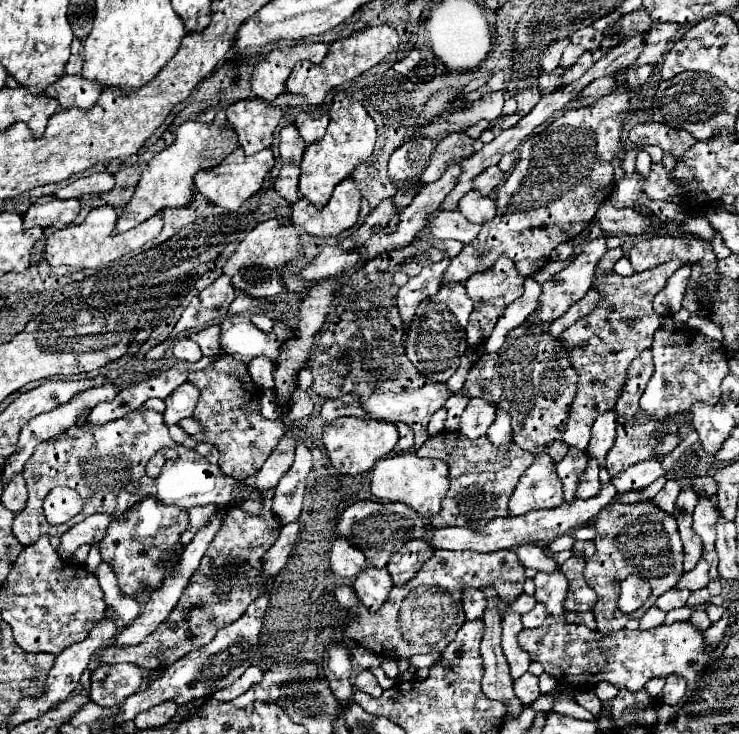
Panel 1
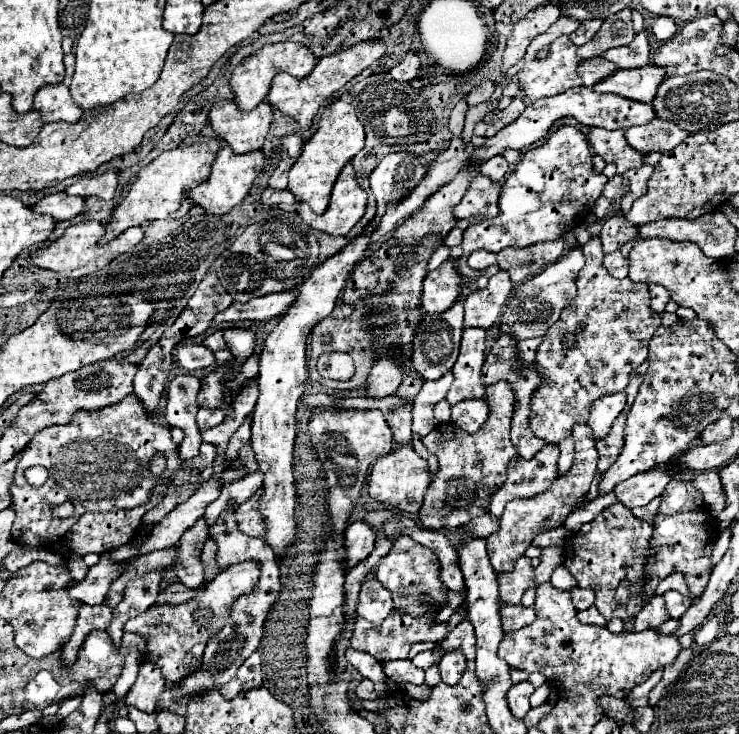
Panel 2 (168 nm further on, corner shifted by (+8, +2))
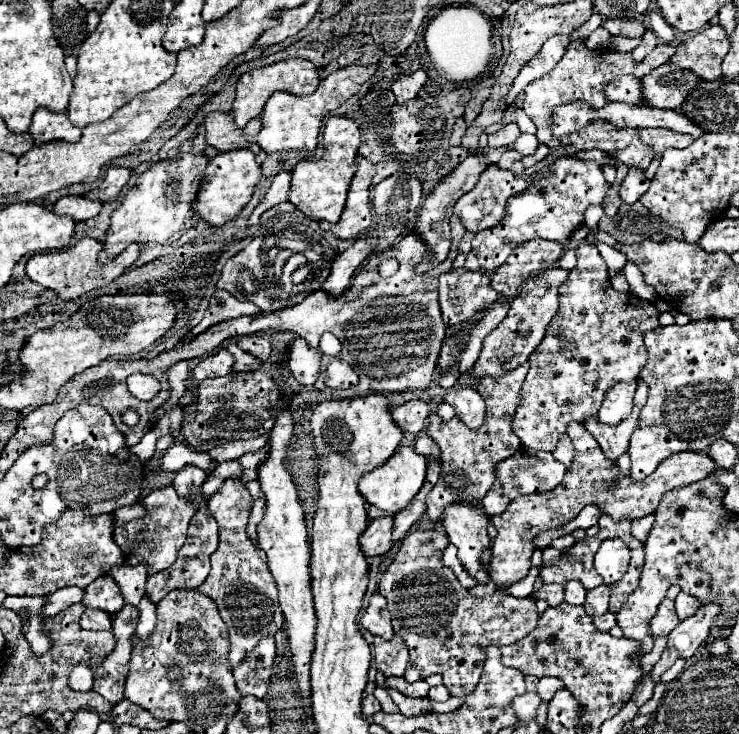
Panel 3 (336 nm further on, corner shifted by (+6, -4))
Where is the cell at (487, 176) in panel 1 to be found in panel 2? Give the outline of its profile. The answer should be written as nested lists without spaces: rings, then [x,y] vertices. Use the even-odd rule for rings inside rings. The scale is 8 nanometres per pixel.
[[[495,155],[495,157],[491,157],[489,161],[485,161],[481,165],[481,173],[491,177],[493,181],[503,181],[503,177],[509,173],[509,163],[505,163],[503,157]]]

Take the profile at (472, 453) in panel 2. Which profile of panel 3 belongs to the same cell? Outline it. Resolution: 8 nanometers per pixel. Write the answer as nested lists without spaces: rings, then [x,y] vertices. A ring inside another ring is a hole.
[[[523,363],[515,371],[495,381],[491,377],[481,379],[481,383],[477,385],[477,391],[479,395],[485,397],[487,419],[483,427],[475,431],[467,429],[467,425],[459,417],[453,417],[451,421],[441,421],[437,415],[431,415],[427,435],[441,447],[439,481],[427,495],[427,515],[431,521],[439,521],[443,509],[451,503],[481,501],[495,481],[495,473],[493,473],[495,463],[511,457],[521,447],[519,437],[511,431],[511,417],[519,405],[519,391],[525,381],[527,369],[529,369],[529,363]]]

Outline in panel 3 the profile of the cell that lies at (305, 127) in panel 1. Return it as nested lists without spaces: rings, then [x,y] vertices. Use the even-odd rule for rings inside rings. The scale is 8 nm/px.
[[[279,173],[279,175],[275,175],[271,189],[269,189],[269,191],[267,191],[267,195],[263,197],[263,201],[255,207],[255,211],[251,213],[251,217],[249,217],[249,225],[257,225],[257,223],[259,223],[261,213],[265,213],[267,209],[271,209],[271,207],[275,207],[275,205],[279,205],[279,203],[287,201],[287,193],[289,193],[289,179],[291,179],[291,175],[289,175],[289,173]]]

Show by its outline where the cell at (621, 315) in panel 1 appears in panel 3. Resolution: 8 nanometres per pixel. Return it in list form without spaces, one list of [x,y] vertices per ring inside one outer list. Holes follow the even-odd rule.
[[[579,243],[575,255],[577,265],[569,271],[567,281],[559,287],[559,311],[555,319],[551,319],[543,343],[539,343],[535,355],[529,359],[529,373],[521,387],[521,401],[511,421],[513,433],[525,447],[535,451],[553,451],[559,435],[567,431],[569,421],[581,423],[587,417],[597,415],[603,395],[609,387],[619,381],[629,383],[639,377],[639,371],[647,363],[643,335],[647,329],[655,329],[659,325],[659,311],[655,311],[653,303],[619,293],[611,287],[605,261],[601,259],[595,245]]]

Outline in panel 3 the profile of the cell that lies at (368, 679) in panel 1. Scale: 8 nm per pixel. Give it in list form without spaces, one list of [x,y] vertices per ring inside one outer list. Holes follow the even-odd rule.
[[[365,695],[365,699],[363,699],[363,713],[367,717],[373,717],[377,711],[381,711],[381,705],[375,699],[375,695]]]

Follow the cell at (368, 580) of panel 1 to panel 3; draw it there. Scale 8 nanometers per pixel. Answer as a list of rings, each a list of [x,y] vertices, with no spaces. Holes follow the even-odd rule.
[[[375,593],[369,601],[369,607],[365,609],[363,617],[361,617],[361,625],[371,633],[371,635],[379,635],[383,639],[391,639],[393,637],[393,629],[391,629],[391,617],[387,611],[387,601],[383,599],[383,595]]]

